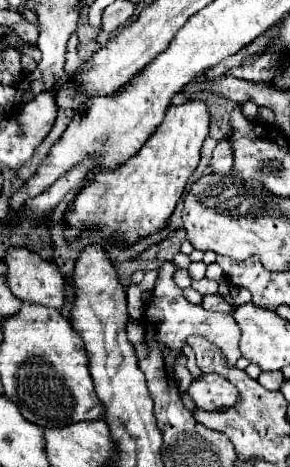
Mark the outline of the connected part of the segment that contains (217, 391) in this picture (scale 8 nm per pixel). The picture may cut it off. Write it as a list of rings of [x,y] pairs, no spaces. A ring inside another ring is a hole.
[[[201,374],[193,378],[187,392],[201,410],[229,408],[237,400],[237,388],[219,374]]]

